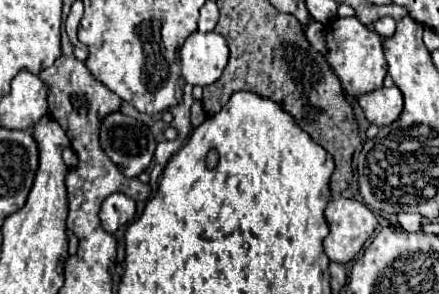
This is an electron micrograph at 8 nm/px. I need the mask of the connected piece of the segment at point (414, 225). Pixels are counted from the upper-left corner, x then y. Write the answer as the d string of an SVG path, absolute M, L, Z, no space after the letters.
M399 212L397 214L398 223L409 232L417 232L421 229L423 216L419 213Z

